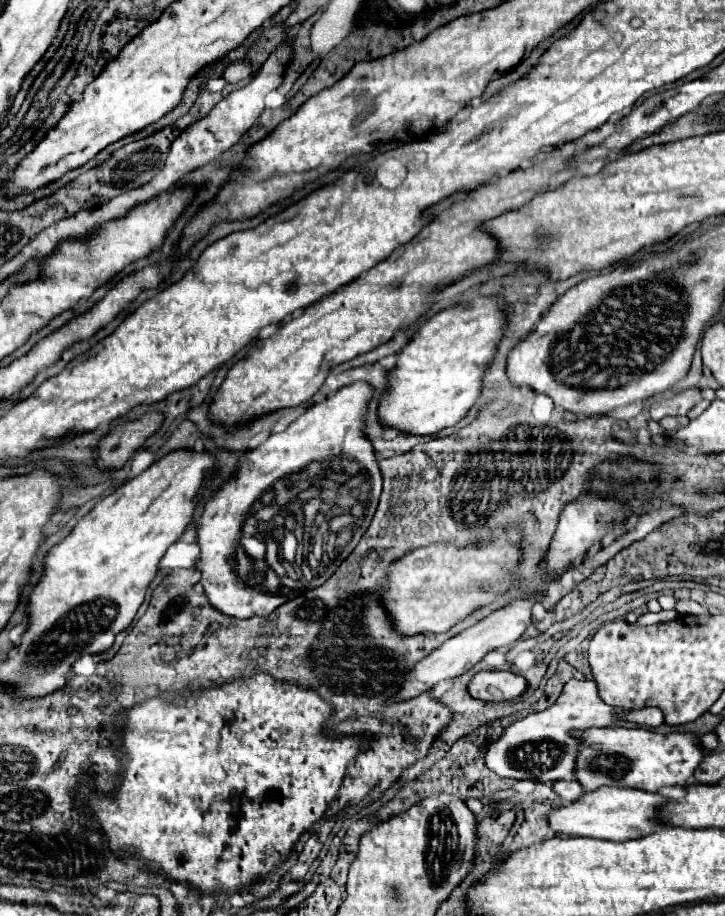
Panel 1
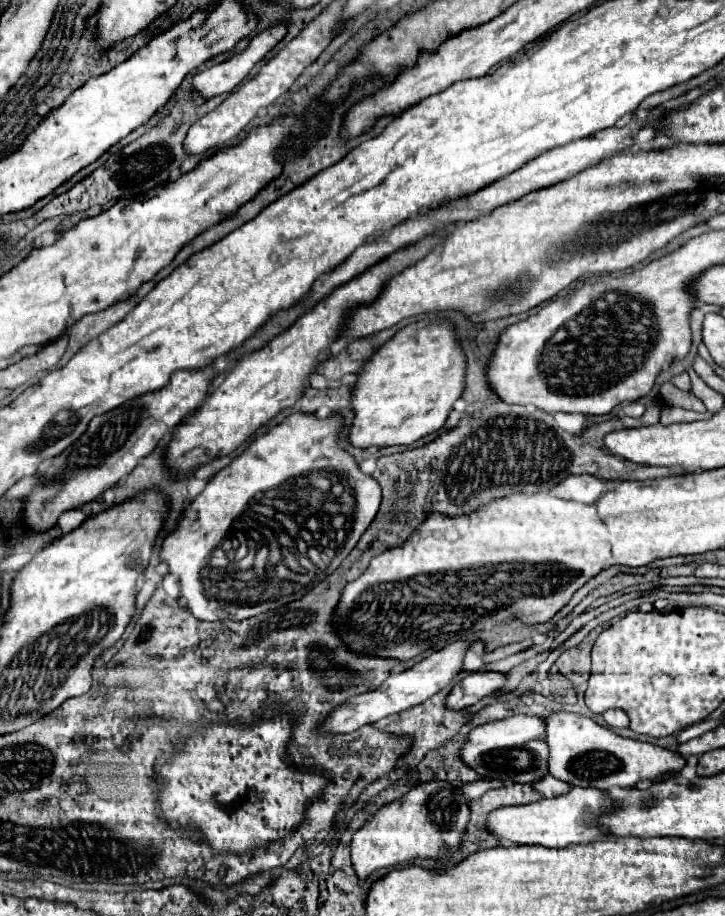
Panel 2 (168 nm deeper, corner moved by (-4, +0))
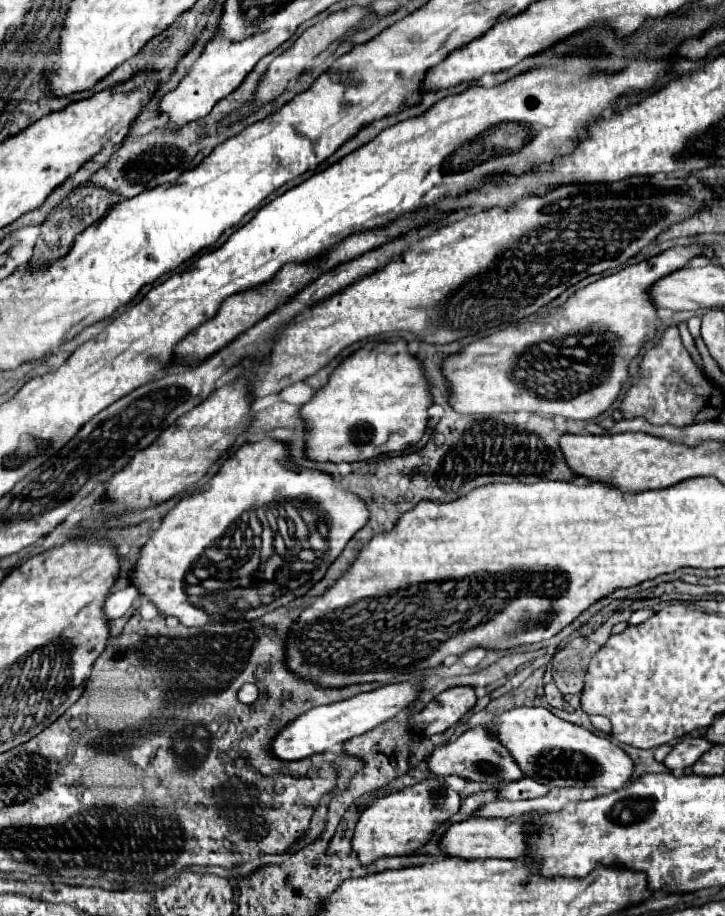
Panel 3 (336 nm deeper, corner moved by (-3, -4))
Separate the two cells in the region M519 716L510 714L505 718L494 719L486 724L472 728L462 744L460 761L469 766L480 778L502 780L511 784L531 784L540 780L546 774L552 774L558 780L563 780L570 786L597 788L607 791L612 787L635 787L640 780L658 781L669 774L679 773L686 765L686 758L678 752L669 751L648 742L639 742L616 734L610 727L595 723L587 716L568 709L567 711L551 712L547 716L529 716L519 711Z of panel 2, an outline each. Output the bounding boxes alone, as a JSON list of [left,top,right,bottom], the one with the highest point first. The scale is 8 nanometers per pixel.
[[542,709,686,788],[460,711,549,784]]

